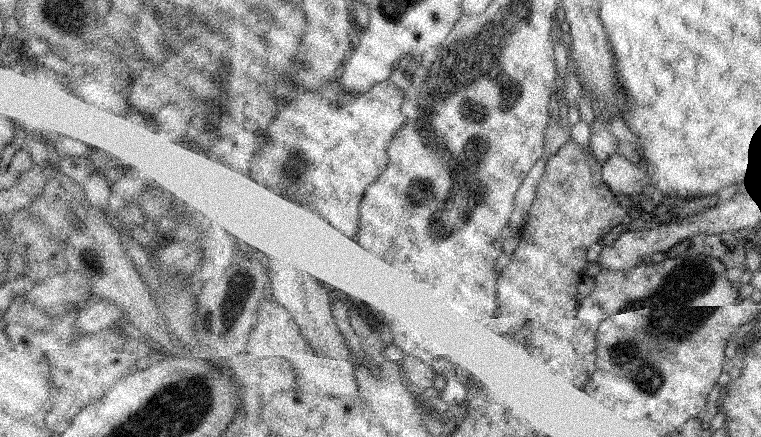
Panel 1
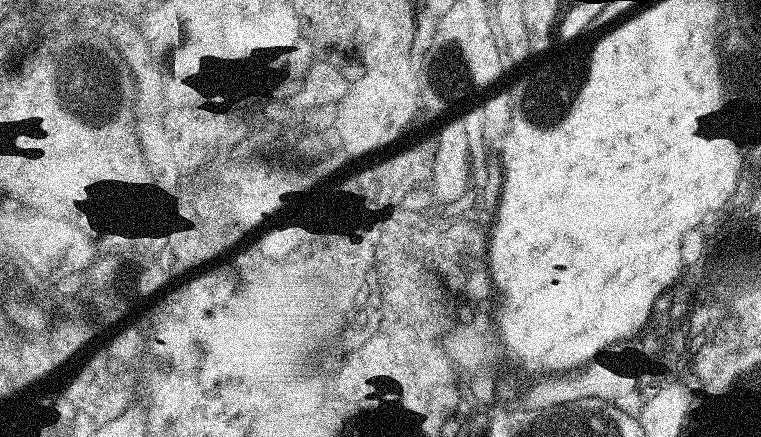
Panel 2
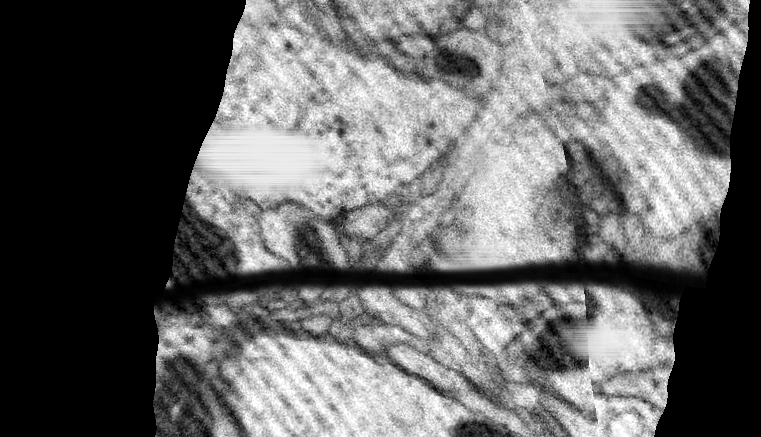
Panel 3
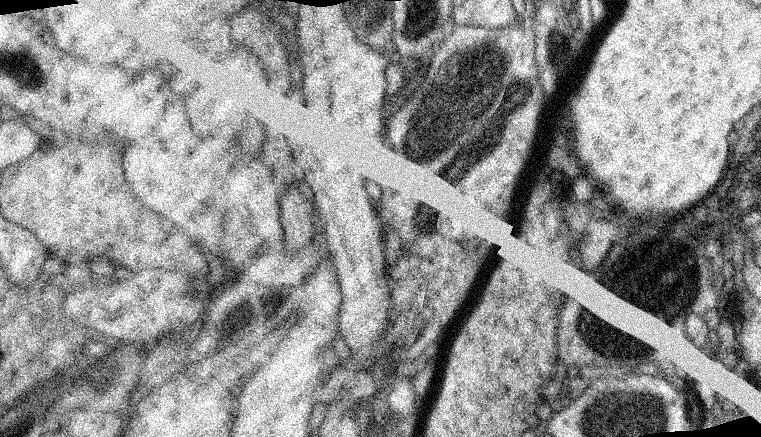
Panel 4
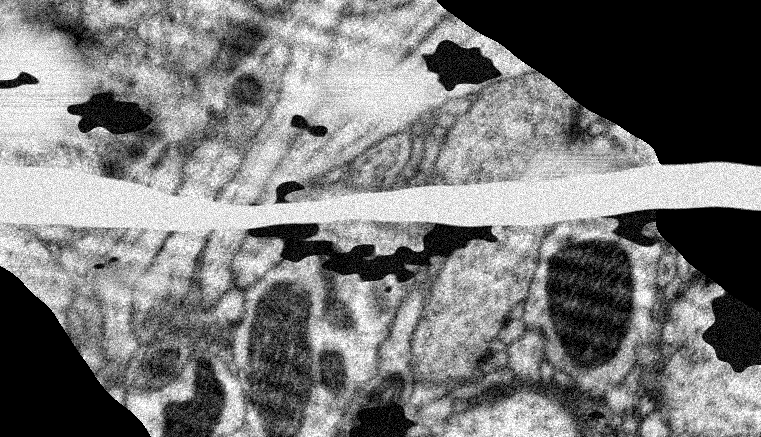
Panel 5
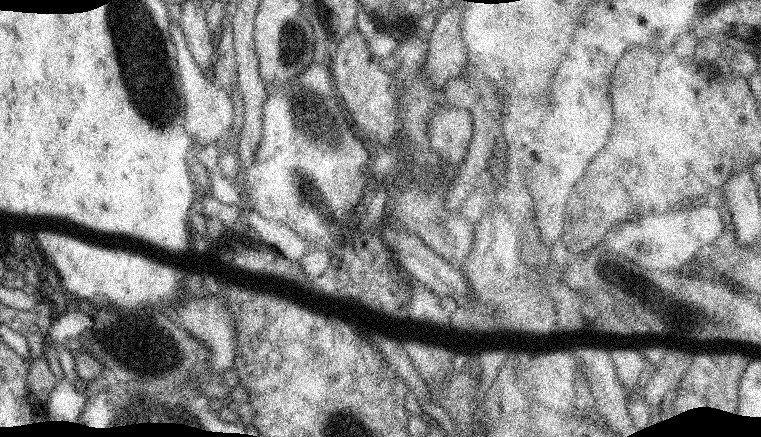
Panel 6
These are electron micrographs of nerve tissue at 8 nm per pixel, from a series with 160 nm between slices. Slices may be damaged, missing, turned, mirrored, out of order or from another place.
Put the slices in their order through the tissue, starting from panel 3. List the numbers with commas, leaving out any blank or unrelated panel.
3, 2, 6, 4, 5, 1

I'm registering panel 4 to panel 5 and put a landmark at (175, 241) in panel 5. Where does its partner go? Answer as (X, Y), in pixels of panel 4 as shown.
(274, 159)

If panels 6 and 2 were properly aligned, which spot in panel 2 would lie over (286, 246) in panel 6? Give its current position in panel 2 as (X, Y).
(420, 201)

